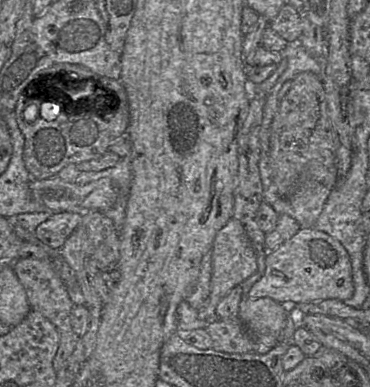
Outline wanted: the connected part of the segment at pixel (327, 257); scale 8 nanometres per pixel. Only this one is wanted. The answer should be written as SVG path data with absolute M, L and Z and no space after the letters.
M312 227L301 228L292 238L268 252L265 259L265 272L261 279L251 287L248 297L268 297L282 305L295 306L325 299L346 301L353 296L353 293L352 267L346 249L327 233Z

